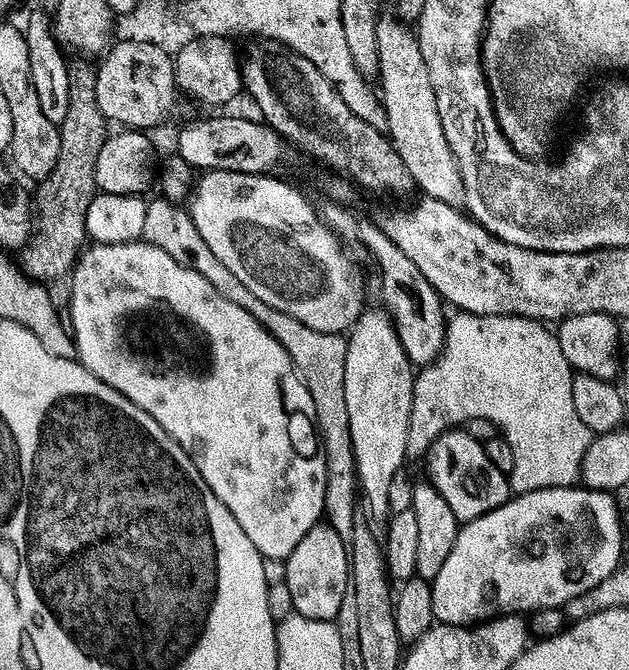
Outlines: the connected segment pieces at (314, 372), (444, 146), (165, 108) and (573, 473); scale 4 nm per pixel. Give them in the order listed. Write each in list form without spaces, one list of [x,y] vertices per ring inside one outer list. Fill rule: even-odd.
[[[163,198],[149,199],[145,210],[145,230],[143,239],[149,244],[158,246],[170,254],[178,263],[193,268],[202,278],[209,280],[230,302],[242,306],[251,316],[272,335],[278,343],[290,354],[292,365],[302,377],[302,384],[312,395],[311,407],[314,409],[314,420],[322,437],[324,457],[328,481],[326,482],[326,498],[324,499],[324,516],[332,529],[344,541],[354,538],[354,528],[358,521],[356,515],[356,500],[358,504],[358,481],[356,478],[356,463],[350,443],[350,418],[346,414],[346,350],[347,339],[339,332],[323,332],[312,330],[298,318],[286,314],[282,310],[274,310],[274,306],[266,306],[262,298],[242,286],[238,278],[227,266],[222,266],[218,258],[214,258],[214,250],[202,242],[202,234],[194,226],[192,217],[177,203]]]
[[[381,15],[377,22],[377,44],[379,52],[378,81],[382,84],[380,99],[387,114],[387,135],[392,141],[397,154],[412,176],[418,190],[424,196],[438,198],[448,205],[463,207],[465,202],[465,187],[462,186],[461,171],[458,170],[457,160],[450,150],[445,132],[442,130],[442,120],[438,113],[437,95],[434,94],[430,82],[428,63],[422,54],[417,33],[395,15]]]
[[[116,42],[96,73],[96,101],[104,117],[125,129],[151,130],[176,104],[178,87],[173,57],[149,42]]]
[[[457,311],[456,317],[449,319],[446,324],[446,335],[444,337],[444,351],[430,364],[423,365],[415,373],[412,382],[412,409],[410,410],[410,422],[408,423],[408,437],[406,438],[407,459],[416,460],[427,453],[428,448],[443,432],[464,426],[470,418],[489,419],[502,433],[504,440],[510,442],[510,450],[514,450],[514,468],[510,473],[510,488],[513,493],[533,492],[543,488],[571,488],[581,479],[581,468],[583,456],[594,441],[594,433],[578,418],[574,408],[573,395],[571,393],[574,369],[569,364],[566,354],[562,354],[557,333],[552,332],[551,327],[545,326],[539,320],[528,320],[524,316],[479,316],[473,312]]]

